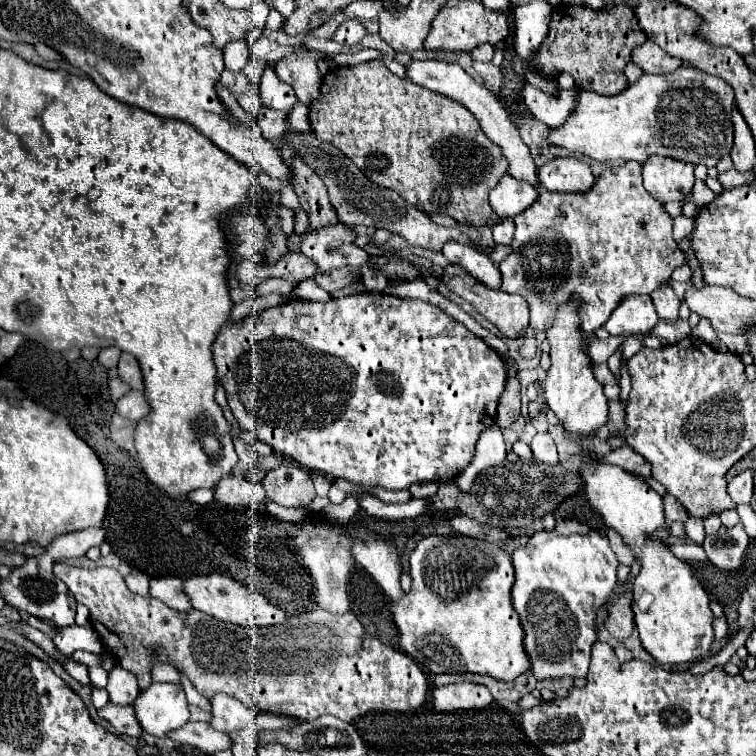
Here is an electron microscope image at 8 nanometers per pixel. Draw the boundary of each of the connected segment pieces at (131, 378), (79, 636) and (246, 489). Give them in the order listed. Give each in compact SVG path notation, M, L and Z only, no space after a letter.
M121 353L119 375L121 375L121 381L125 381L133 391L143 391L143 375L141 375L139 363L133 355Z
M77 625L77 627L59 629L53 643L63 655L71 655L77 649L85 649L85 651L91 651L97 655L103 653L103 643L93 627L79 627Z
M227 475L215 485L215 501L223 505L257 505L265 499L265 489L261 485L249 483L243 477Z

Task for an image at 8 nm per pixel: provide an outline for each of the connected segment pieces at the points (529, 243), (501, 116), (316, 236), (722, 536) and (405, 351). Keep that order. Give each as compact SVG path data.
M627 161L621 167L607 167L597 177L595 185L585 193L551 193L541 189L539 199L527 211L515 215L513 221L513 253L499 263L503 279L501 291L517 293L529 303L531 327L539 331L551 325L555 307L571 293L579 293L583 299L583 307L579 311L583 319L583 331L597 331L609 319L623 295L649 295L661 283L669 281L675 267L687 263L685 253L671 235L673 217L663 209L663 203L653 199L643 187L641 165L637 161Z
M411 59L407 63L407 67L405 67L405 77L409 81L413 81L415 85L421 85L421 87L425 87L429 91L441 93L441 95L445 95L445 97L461 103L463 107L467 107L477 117L477 121L483 127L485 135L503 149L503 155L509 161L509 173L515 179L525 179L525 181L529 181L535 187L539 185L537 183L537 169L535 169L533 159L529 155L529 147L521 141L519 129L511 121L507 109L501 105L501 101L497 99L497 95L493 91L489 91L485 85L477 83L475 79L471 79L463 71L463 67L459 63L445 63L445 61L435 61L435 59L431 59L431 61L415 61L415 59Z
M345 223L313 229L301 243L301 253L319 265L321 271L335 267L363 267L367 261L365 249L355 245L357 231Z
M735 525L731 529L721 527L717 537L705 537L703 549L707 559L721 569L737 569L743 563L743 555L749 547L749 535L743 525Z
M357 293L351 297L331 299L327 303L291 299L289 303L265 309L223 329L213 343L213 361L217 367L219 383L227 393L229 407L235 419L239 421L241 431L253 433L259 441L295 459L309 471L321 471L329 477L341 477L359 487L359 491L347 493L347 499L343 503L329 505L323 511L325 519L341 525L345 525L359 511L359 497L371 489L385 487L391 491L399 491L399 489L409 489L413 483L423 483L423 481L435 481L435 483L453 481L461 471L465 471L467 465L473 461L475 443L481 431L495 425L497 403L505 391L505 381L507 381L507 369L501 355L495 349L491 349L485 343L485 339L473 335L469 329L465 329L463 323L455 321L453 317L449 317L445 311L441 311L431 303L399 299L389 293Z

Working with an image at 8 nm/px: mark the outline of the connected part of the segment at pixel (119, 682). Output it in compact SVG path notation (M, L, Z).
M113 667L113 671L109 673L107 693L111 703L115 705L133 705L133 701L139 695L137 677L123 667Z

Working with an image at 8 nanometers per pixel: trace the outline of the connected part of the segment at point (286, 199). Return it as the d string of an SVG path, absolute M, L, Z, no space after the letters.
M287 185L287 187L281 189L281 203L283 203L285 207L293 209L293 211L301 211L301 209L303 209L301 203L299 203L299 199L297 199L297 193L293 191L291 185Z

